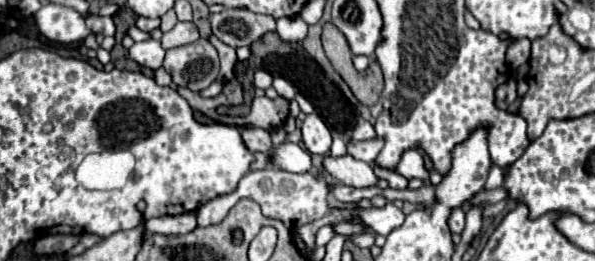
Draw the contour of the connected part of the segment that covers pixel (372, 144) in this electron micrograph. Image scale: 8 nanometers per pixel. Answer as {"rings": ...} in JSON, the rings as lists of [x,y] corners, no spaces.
{"rings":[[[375,137],[375,139],[367,139],[367,141],[359,141],[359,143],[347,143],[347,153],[361,159],[361,161],[375,161],[377,155],[381,153],[383,149],[383,139],[381,137]]]}

